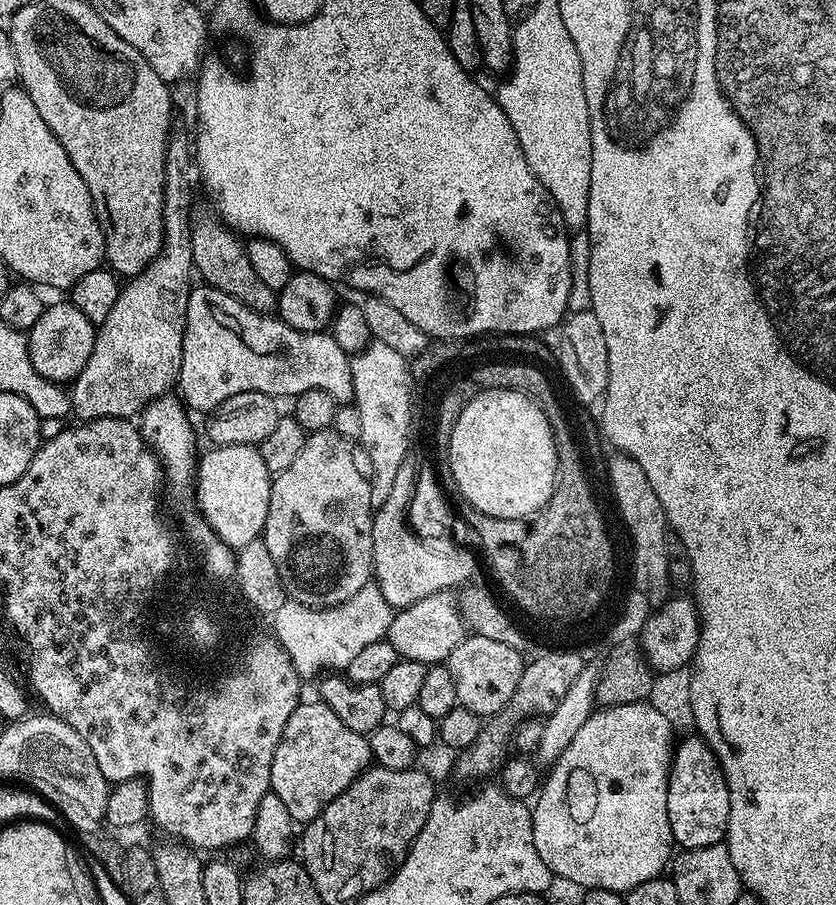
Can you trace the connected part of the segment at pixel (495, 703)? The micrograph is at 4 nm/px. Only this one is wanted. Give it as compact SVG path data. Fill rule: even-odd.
M478 634L465 635L464 641L448 655L450 674L454 674L454 690L458 690L458 705L482 718L492 718L495 712L509 707L514 690L518 690L518 678L522 678L526 660L521 653L514 651L494 638L482 638Z

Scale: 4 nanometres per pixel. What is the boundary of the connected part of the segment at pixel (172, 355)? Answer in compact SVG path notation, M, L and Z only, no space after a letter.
M180 122L173 123L172 132L168 135L166 166L164 167L164 241L156 260L129 279L121 287L118 302L110 309L106 322L96 329L94 350L90 350L90 362L82 366L82 374L78 374L70 384L73 417L80 422L97 420L98 418L118 418L126 420L139 417L150 402L169 395L177 387L182 366L182 338L186 330L186 306L190 302L190 294L194 287L194 269L192 266L192 247L190 246L190 213L194 207L192 187L197 187L200 180L200 166L196 162L196 146L193 133Z

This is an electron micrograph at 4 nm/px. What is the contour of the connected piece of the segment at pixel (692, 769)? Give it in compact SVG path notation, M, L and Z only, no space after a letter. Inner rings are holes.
M691 734L675 745L668 771L666 814L670 814L673 841L681 849L721 843L728 834L730 794L718 758L699 734Z

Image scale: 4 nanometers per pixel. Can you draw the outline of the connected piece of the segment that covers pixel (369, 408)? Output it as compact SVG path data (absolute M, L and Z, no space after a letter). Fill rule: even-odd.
M369 343L367 348L351 357L352 377L354 378L354 409L360 419L359 443L370 458L372 467L372 507L382 506L390 486L394 486L394 477L398 475L398 466L409 459L408 427L414 424L411 402L414 399L414 376L408 373L409 357L403 356L391 346Z

